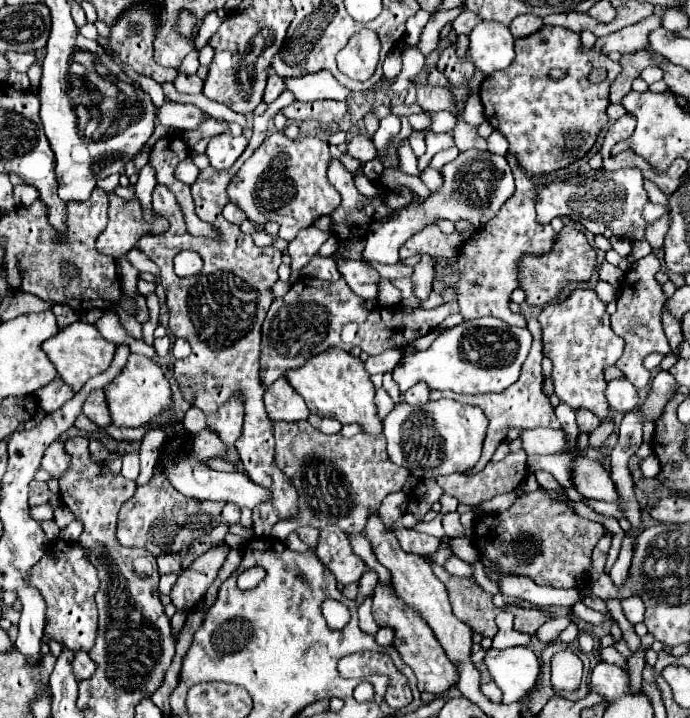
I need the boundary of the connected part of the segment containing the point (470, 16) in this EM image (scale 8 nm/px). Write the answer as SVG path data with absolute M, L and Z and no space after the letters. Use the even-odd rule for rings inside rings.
M466 9L464 13L460 13L460 15L456 17L456 21L452 23L452 27L454 27L456 35L468 35L480 21L482 21L482 19L480 19L476 13L472 13L472 11Z

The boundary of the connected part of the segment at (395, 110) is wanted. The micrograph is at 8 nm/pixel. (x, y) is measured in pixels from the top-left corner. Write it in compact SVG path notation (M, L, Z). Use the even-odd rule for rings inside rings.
M417 103L412 105L400 104L400 105L391 107L391 114L396 115L398 117L401 117L401 116L408 117L412 114L420 113L421 111L422 109Z

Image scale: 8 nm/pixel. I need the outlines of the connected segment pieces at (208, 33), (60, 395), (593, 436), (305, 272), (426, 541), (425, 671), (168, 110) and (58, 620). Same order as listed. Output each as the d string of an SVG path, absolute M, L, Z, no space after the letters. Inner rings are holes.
M210 13L210 15L206 15L206 17L204 17L204 21L202 21L200 29L198 29L196 49L202 49L202 47L208 43L208 39L218 31L220 23L222 23L222 21L220 21L220 17L218 17L216 13Z
M56 377L52 383L38 389L36 397L38 397L40 409L44 409L46 413L52 413L52 411L60 409L66 401L70 401L74 397L74 391L60 377Z
M612 419L610 421L604 421L596 431L590 433L590 445L592 447L600 447L612 431L614 431L614 421Z
M314 255L306 267L302 267L302 277L313 277L327 281L336 281L341 275L337 270L336 262L331 257Z
M398 527L396 537L400 541L400 547L408 553L418 553L420 557L432 557L440 549L440 541L436 537L430 537L426 533L416 533L406 527Z
M378 589L380 593L374 595L374 605L372 605L372 615L380 627L392 627L396 631L394 637L394 647L402 655L404 663L416 673L418 679L418 689L424 693L434 693L436 697L444 697L452 687L458 685L458 671L456 667L448 661L442 645L438 645L438 639L434 637L434 631L426 625L426 621L408 605L396 599L392 589Z
M166 101L156 111L156 117L166 127L180 129L180 131L190 131L190 129L196 129L202 123L202 119L206 117L206 113L202 113L194 105L180 105L180 103Z
M54 541L50 545L50 553L46 553L38 565L30 571L30 581L36 585L48 605L46 619L48 625L44 629L44 641L56 639L72 651L90 651L94 647L94 637L98 635L98 617L94 593L98 589L96 569L86 561L84 551L78 543Z

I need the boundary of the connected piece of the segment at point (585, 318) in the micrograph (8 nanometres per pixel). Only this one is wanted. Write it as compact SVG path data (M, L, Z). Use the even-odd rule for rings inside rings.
M574 289L562 303L546 305L538 315L538 321L542 325L544 355L554 363L552 381L558 399L572 409L590 409L602 421L612 417L612 411L606 405L606 381L602 373L606 365L614 365L622 357L626 343L610 329L606 303L596 295L594 289Z

